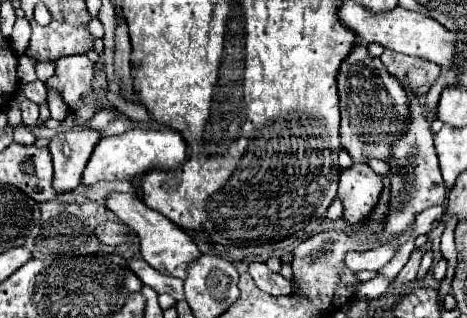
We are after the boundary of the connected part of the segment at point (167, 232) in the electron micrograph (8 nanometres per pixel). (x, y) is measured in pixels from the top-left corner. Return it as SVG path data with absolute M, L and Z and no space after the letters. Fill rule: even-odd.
M110 194L106 200L106 208L112 210L124 224L128 224L138 234L138 238L142 240L140 242L142 258L152 268L156 268L158 272L162 272L166 276L176 276L180 280L186 280L186 268L192 260L198 260L200 250L198 250L196 242L182 228L178 228L164 214L150 210L138 196L132 196L132 194Z

